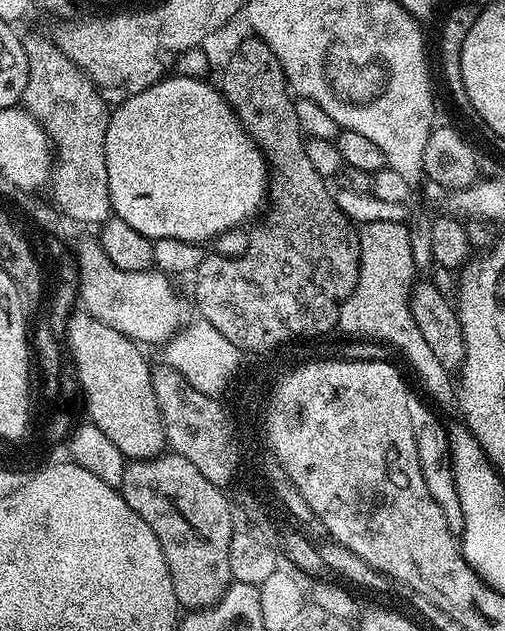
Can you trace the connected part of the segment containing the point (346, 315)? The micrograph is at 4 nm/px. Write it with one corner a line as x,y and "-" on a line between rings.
366,222
359,227
360,231
360,271
358,272
358,284
354,292
344,303
340,305
339,333
357,334
360,340
375,340
380,344
393,346
404,353
406,361
412,365
414,373
420,377
422,385
428,389
428,394
436,402
453,401
454,382
450,379
450,372
438,362
434,353
430,352
425,337
419,332
417,324
411,316
409,306
409,293
414,286
412,277
416,274
416,258
412,255
412,238
408,235
409,227
402,222

